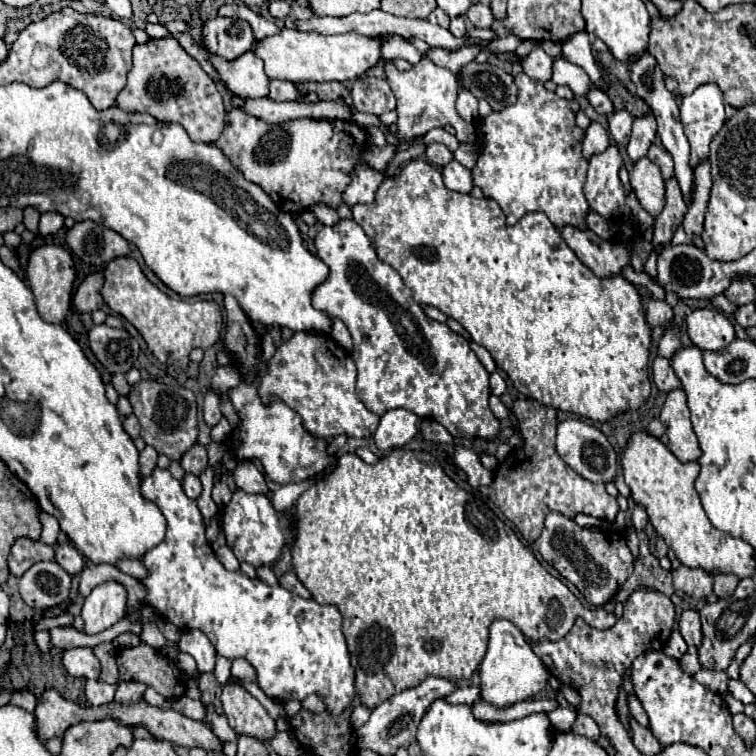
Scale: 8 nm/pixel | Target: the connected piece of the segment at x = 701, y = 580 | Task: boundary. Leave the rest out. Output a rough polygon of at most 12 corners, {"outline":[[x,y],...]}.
{"outline":[[679,566],[673,586],[697,600],[713,592],[711,576],[701,568]]}

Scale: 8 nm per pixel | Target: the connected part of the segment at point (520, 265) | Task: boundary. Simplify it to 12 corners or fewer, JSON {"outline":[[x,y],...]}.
{"outline":[[425,160],[351,208],[515,388],[605,422],[651,330],[545,214]]}

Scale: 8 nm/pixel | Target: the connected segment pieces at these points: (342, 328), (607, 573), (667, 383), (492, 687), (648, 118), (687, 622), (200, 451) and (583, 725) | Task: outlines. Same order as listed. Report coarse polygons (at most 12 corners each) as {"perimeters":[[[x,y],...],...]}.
{"perimeters":[[[333,319],[331,338],[347,352],[353,342],[347,327]],[[557,512],[533,544],[589,604],[633,572],[625,538]],[[667,358],[653,360],[653,382],[665,394],[681,386]],[[509,620],[489,626],[481,698],[501,708],[547,686],[551,672]],[[651,112],[635,118],[629,158],[637,162],[657,136]],[[683,610],[679,632],[687,644],[701,644],[701,620]],[[195,444],[183,458],[185,472],[201,476],[207,468],[207,450]],[[577,714],[573,732],[591,740],[599,738],[599,726],[591,716]]]}

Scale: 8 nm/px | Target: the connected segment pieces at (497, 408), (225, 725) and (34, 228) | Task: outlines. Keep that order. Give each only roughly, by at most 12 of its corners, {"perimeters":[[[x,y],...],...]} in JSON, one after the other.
{"perimeters":[[[491,395],[489,407],[499,419],[508,418],[509,409],[499,397]],[[207,708],[207,722],[217,738],[237,742],[225,716]],[[23,210],[23,224],[29,232],[39,232],[39,212]]]}

